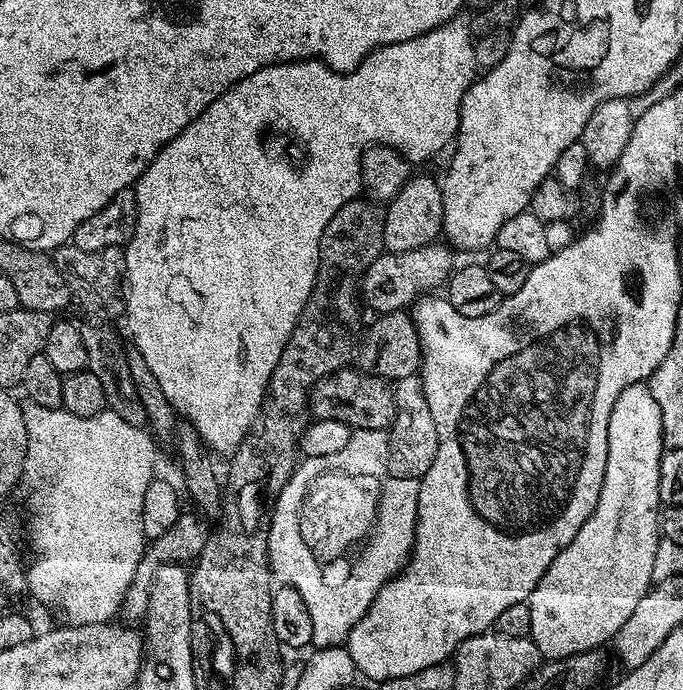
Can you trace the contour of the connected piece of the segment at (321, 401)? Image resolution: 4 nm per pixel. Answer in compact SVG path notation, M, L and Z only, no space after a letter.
M345 366L326 374L312 387L308 395L308 410L318 420L334 418L336 422L346 422L353 430L379 432L391 428L394 422L396 403L392 389L393 385L381 376L361 372L356 366Z

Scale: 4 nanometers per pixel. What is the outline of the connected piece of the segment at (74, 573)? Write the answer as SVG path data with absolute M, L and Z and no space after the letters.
M28 402L23 405L28 445L24 458L23 487L33 488L32 497L28 500L28 512L32 517L28 520L28 540L32 543L32 556L36 561L26 568L27 591L33 592L44 604L53 604L60 608L69 625L74 624L106 624L117 619L123 604L123 596L134 578L134 570L138 570L138 562L144 556L140 529L140 503L145 497L146 488L154 479L152 471L156 468L157 441L151 432L141 425L126 422L126 418L118 418L118 414L105 410L93 416L70 414L63 408L43 408Z

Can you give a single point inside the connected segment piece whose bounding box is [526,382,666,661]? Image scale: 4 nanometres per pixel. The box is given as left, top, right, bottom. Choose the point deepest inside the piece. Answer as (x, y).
(593, 585)

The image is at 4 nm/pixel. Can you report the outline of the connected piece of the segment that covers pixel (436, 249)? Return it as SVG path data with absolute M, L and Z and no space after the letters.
M433 242L422 246L418 250L406 250L405 252L380 253L364 275L360 277L361 301L373 308L373 313L398 312L407 309L421 294L431 293L439 286L447 285L449 276L454 271L452 264L453 249L444 242Z

